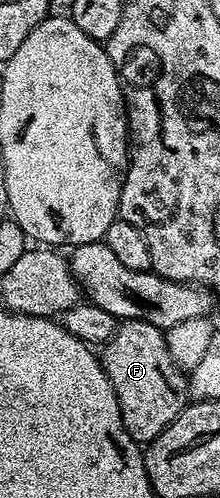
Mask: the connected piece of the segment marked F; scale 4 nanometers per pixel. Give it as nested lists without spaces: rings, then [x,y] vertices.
[[[124,320],[116,327],[115,337],[102,349],[101,359],[109,382],[113,382],[125,430],[136,444],[150,444],[187,407],[189,380],[169,354],[164,329],[144,320]]]

